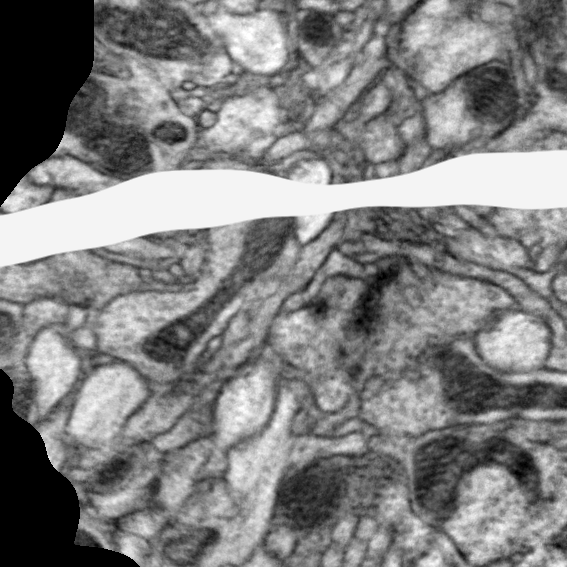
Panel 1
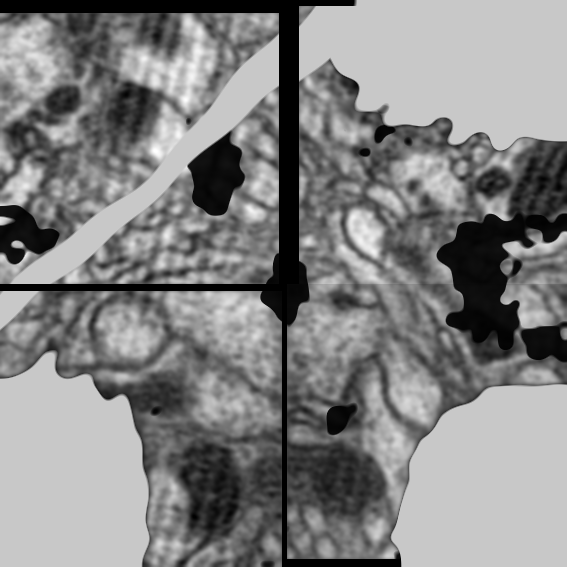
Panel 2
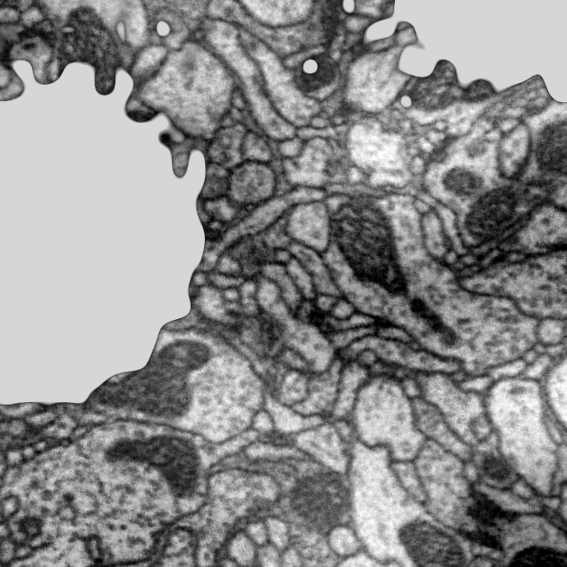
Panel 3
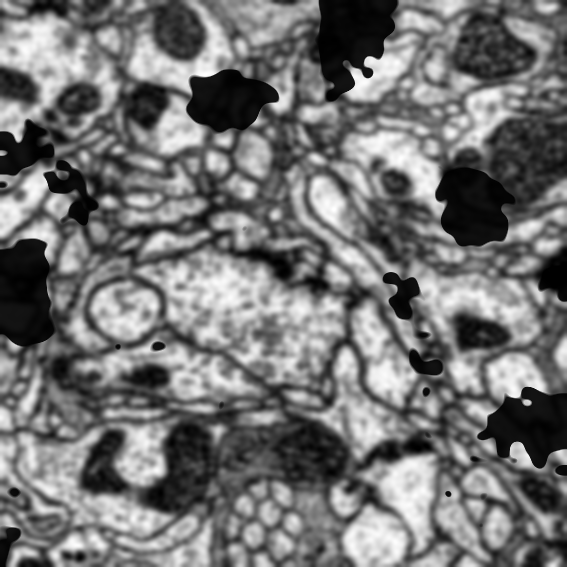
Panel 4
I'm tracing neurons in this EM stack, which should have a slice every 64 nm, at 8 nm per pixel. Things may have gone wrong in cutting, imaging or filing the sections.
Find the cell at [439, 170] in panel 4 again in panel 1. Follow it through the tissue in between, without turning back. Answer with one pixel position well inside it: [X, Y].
[246, 128]

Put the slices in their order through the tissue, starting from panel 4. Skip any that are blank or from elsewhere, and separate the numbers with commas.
4, 2, 1, 3

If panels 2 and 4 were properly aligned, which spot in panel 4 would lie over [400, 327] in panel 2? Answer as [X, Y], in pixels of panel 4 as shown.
[378, 315]

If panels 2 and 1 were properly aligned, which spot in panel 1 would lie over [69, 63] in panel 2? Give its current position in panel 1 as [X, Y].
[555, 44]

